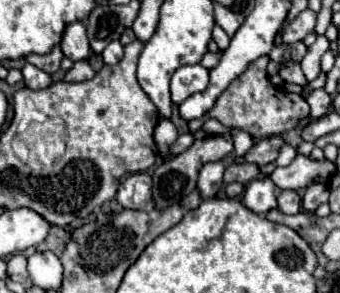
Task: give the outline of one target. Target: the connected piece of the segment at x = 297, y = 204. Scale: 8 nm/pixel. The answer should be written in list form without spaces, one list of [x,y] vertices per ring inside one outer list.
[[[281,191],[277,195],[277,209],[285,215],[295,215],[301,211],[301,197],[295,191]]]

